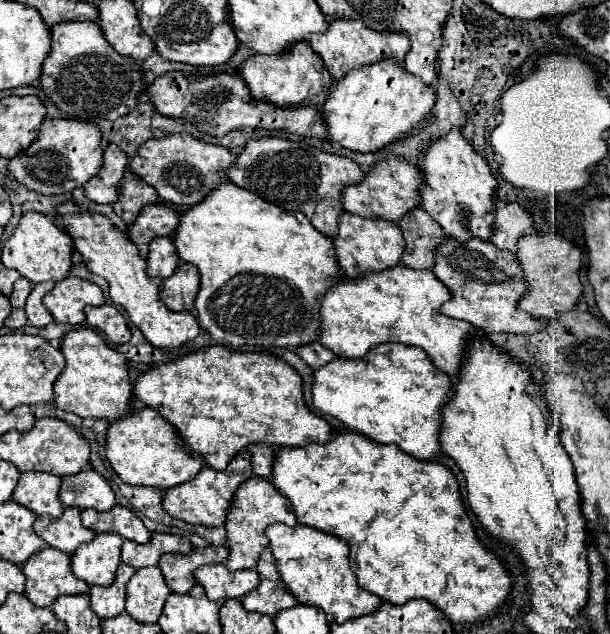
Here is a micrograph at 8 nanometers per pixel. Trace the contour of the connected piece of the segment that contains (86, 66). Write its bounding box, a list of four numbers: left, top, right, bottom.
[41,22,145,122]

